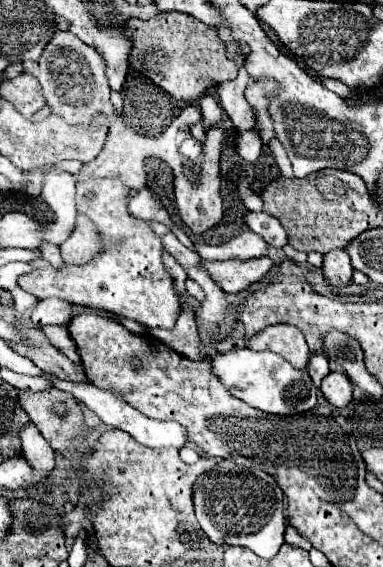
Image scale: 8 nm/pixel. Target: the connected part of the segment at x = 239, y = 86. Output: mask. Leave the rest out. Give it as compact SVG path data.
M238 42L227 44L227 57L237 62L239 66L238 76L235 80L225 82L223 86L219 86L217 92L219 92L221 108L227 112L227 116L235 124L235 128L239 132L245 132L245 130L253 130L255 116L253 116L253 110L251 110L249 102L245 100L244 91L251 78L245 69L245 59L237 51L238 47Z

